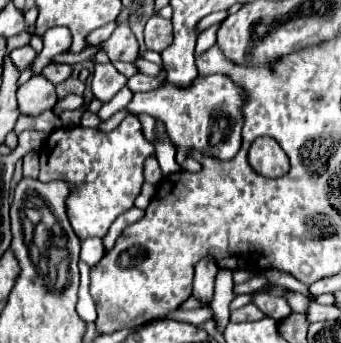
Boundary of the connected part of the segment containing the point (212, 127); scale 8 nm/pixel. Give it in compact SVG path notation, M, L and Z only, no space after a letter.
M207 76L197 80L193 88L181 90L173 88L173 84L165 82L159 90L135 94L129 102L127 110L133 114L149 114L153 118L161 118L167 126L167 134L171 142L177 148L177 162L181 164L189 152L199 152L203 156L211 156L217 160L231 160L239 146L241 146L241 128L243 128L243 116L241 116L241 102L245 100L245 94L231 84L225 76Z

